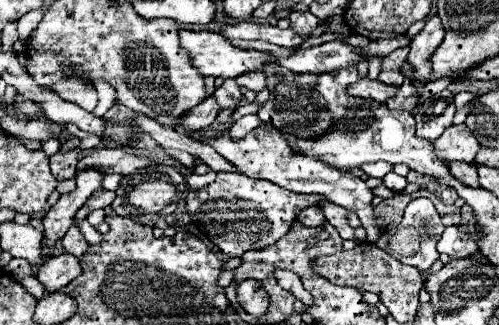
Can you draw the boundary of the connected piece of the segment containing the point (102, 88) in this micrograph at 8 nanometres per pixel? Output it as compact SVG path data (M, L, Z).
M97 82L97 94L99 94L99 104L95 106L93 114L95 116L105 116L105 112L113 106L115 102L115 90L107 82Z

